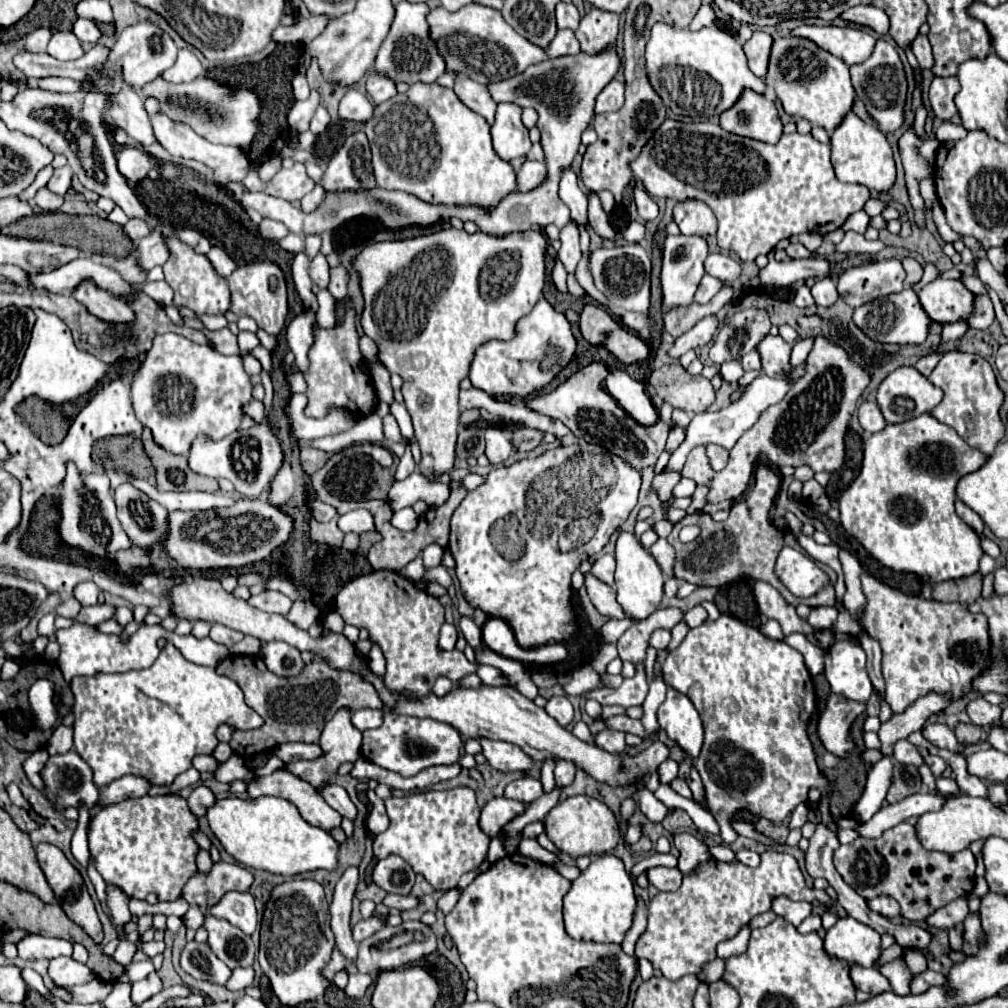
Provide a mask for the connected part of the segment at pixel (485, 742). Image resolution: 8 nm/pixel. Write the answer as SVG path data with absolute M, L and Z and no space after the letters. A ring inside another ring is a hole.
M478 739L482 745L482 753L488 759L488 763L498 771L530 771L532 777L540 777L540 763L532 761L518 745L506 743L506 741L490 741L490 739Z

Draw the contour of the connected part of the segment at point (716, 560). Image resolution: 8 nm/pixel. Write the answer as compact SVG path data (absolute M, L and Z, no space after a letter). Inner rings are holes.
M760 463L754 471L754 487L746 493L744 501L738 501L730 509L730 517L726 521L714 523L704 513L686 515L682 521L678 521L668 537L670 545L676 549L676 565L674 565L676 577L682 581L696 583L696 585L716 585L716 587L732 583L740 577L754 579L754 581L760 579L760 581L766 581L772 587L776 587L780 591L780 595L794 607L800 603L806 603L810 607L834 605L834 587L826 587L814 597L800 599L800 597L790 595L790 591L774 575L774 561L784 545L802 551L802 547L796 545L798 543L796 537L788 529L778 529L772 523L770 511L772 511L772 505L774 505L774 499L776 499L779 489L780 475L778 475L778 471L772 469L768 463ZM684 525L700 525L700 529L702 529L702 533L692 543L686 543L686 545L680 543L680 539L678 539L678 533Z

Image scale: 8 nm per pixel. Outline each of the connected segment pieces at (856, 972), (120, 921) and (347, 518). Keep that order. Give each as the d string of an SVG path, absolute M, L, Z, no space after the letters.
M870 967L870 969L852 969L850 971L850 979L852 979L856 989L872 993L872 995L880 995L880 993L890 989L888 979L876 967Z
M108 885L108 911L110 911L110 917L116 925L116 929L118 929L118 935L124 935L122 927L124 927L124 923L128 923L132 919L128 901L130 901L130 897L126 893L122 893L114 885Z
M354 509L346 515L340 517L338 521L338 527L344 531L344 533L366 533L366 531L374 531L374 517L370 511L366 509Z

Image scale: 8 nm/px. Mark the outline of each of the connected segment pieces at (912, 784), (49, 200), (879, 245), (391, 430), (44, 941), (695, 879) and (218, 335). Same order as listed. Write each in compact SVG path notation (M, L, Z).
M894 763L894 777L892 777L892 785L888 789L888 803L898 803L908 795L914 795L920 791L920 775L918 769L914 765L900 765Z
M42 187L38 193L36 193L36 203L46 211L46 213L56 213L62 203L64 203L64 197L62 195L56 195L56 193L48 193L46 187Z
M848 231L842 239L842 243L838 243L838 251L840 253L860 253L860 255L874 255L878 251L884 249L882 241L866 241L860 233Z
M390 413L384 416L382 425L384 425L384 439L386 439L388 443L404 443L404 445L406 445L406 439L402 437L402 433L400 433L400 429L398 429L396 419L394 419Z
M26 935L18 941L18 957L20 959L56 959L58 955L70 957L72 943L64 939L52 939L42 935Z
M766 851L756 869L742 863L720 863L710 859L700 871L684 877L678 891L658 893L650 901L648 925L636 943L636 957L650 959L654 969L660 969L670 981L688 973L700 973L706 963L716 959L716 945L732 939L754 915L768 911L776 895L786 895L794 901L832 903L824 890L806 887L796 859L788 853Z
M184 319L188 327L204 333L204 337L208 339L208 343L212 343L216 347L216 351L222 355L239 355L239 346L237 342L237 337L234 333L230 333L228 327L224 329L218 329L218 331L212 331L208 327L202 325L200 319Z

